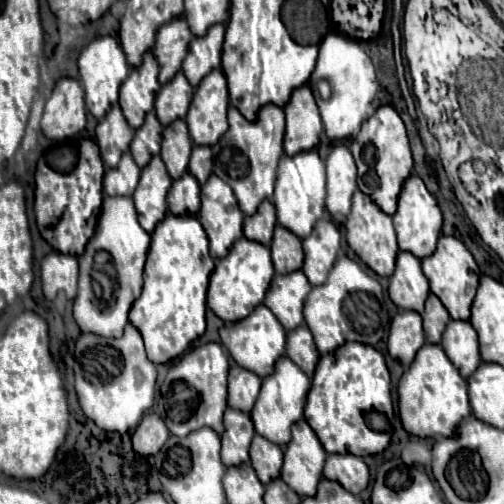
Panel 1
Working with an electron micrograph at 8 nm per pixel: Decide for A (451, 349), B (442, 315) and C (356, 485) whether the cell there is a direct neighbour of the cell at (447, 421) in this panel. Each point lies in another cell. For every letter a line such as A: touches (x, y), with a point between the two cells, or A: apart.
A: touches (452, 362)
B: touches (432, 343)
C: apart

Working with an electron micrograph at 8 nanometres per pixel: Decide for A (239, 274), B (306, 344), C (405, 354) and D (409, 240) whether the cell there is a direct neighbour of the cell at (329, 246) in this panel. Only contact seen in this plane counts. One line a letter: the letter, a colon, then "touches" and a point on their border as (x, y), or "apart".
A: apart
B: apart
C: apart
D: apart

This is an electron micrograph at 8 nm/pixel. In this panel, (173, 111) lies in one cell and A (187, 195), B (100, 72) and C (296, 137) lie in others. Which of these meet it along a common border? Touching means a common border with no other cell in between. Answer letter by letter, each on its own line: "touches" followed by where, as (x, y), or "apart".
A: apart
B: apart
C: apart

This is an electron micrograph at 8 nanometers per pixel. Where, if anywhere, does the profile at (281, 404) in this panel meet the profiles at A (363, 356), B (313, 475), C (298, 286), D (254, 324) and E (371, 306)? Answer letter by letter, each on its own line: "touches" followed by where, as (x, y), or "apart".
A: touches (305, 398)
B: touches (291, 430)
C: apart
D: touches (274, 366)
E: apart

